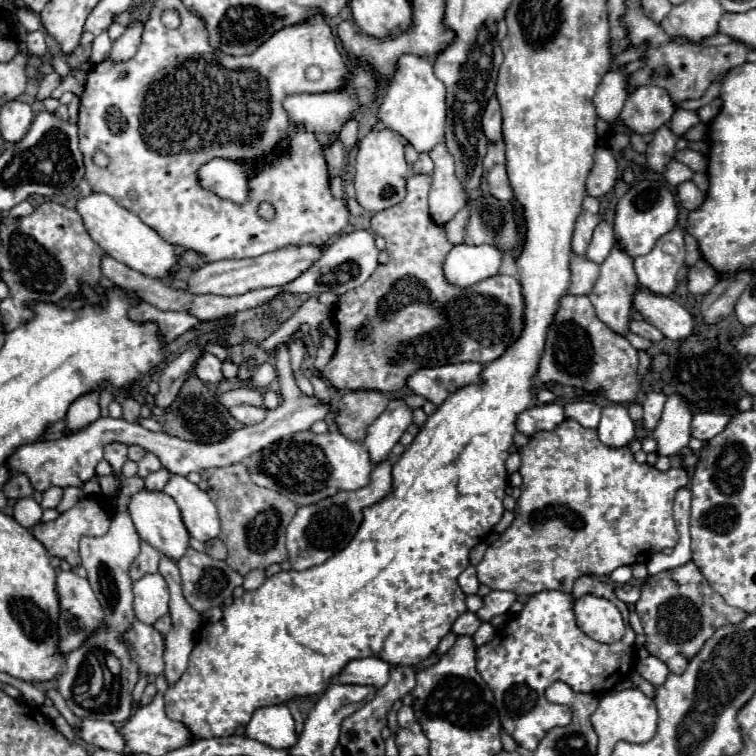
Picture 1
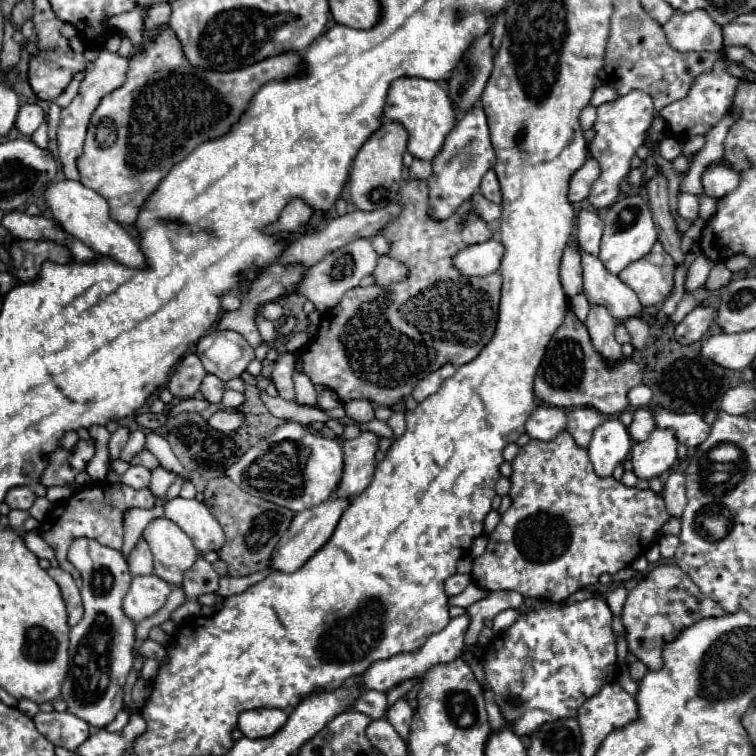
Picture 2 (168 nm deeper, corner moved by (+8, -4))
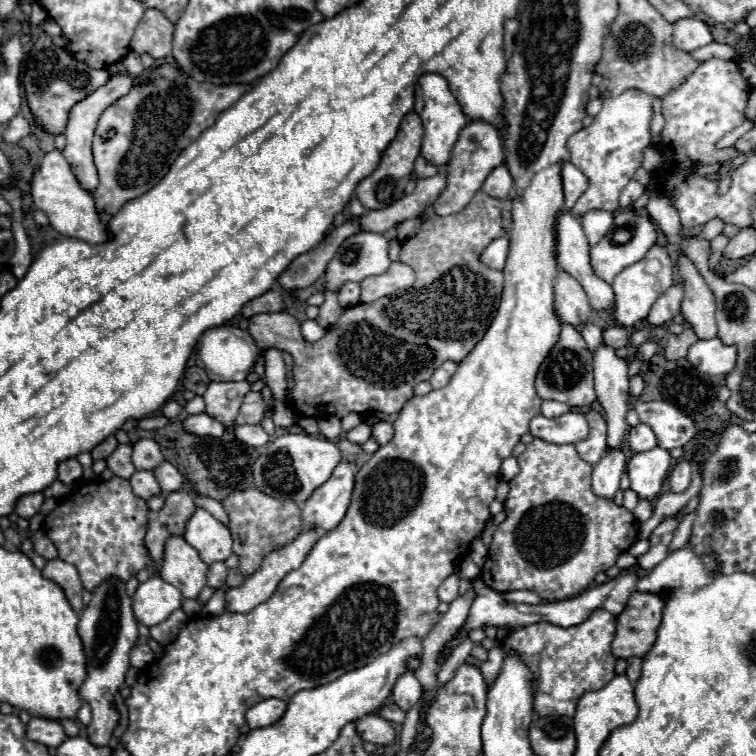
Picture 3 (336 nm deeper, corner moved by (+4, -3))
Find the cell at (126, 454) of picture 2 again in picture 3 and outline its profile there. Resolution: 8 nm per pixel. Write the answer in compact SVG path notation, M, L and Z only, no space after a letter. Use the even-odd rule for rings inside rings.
M144 438L134 444L132 462L136 470L156 470L164 462L164 456L160 452L160 446L154 440Z

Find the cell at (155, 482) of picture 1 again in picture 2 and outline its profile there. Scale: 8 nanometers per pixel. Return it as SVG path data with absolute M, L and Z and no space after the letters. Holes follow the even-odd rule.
M92 484L82 489L78 489L68 501L56 505L48 517L40 523L38 533L40 537L54 549L56 559L64 571L68 571L72 577L78 577L78 571L72 567L72 563L66 559L68 547L74 539L78 537L90 537L96 539L102 545L122 549L122 515L130 507L144 507L152 509L156 503L154 493L144 487L144 489L132 489L128 485L98 485Z

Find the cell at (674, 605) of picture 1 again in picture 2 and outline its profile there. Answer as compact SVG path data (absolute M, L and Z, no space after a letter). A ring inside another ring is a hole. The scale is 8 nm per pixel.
M660 563L652 567L638 585L628 593L624 603L622 621L626 627L626 641L630 653L634 653L650 671L660 671L664 667L662 651L668 643L680 637L680 633L708 617L722 617L726 611L722 607L702 595L702 591L692 583L692 579L674 563Z

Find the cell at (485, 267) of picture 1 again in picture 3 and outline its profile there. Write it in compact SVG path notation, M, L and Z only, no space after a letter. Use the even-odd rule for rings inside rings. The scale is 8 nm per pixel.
M506 236L492 240L482 254L482 262L486 266L492 266L494 270L502 270L504 262L506 262L506 256L508 256L508 246L510 246L510 242L508 242Z

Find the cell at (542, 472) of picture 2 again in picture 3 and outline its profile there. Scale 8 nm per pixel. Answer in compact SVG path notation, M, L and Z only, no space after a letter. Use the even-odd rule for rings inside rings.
M534 438L526 450L518 456L518 466L520 466L520 472L518 476L510 482L510 492L506 496L506 502L504 502L504 512L506 512L506 520L496 528L494 532L494 542L490 546L490 552L488 552L488 558L484 562L484 568L482 568L482 580L488 588L504 594L504 592L512 592L512 590L536 590L540 594L542 600L564 600L564 598L570 598L570 596L576 596L580 594L584 588L588 588L592 582L594 582L594 576L598 572L606 572L610 566L616 564L616 558L620 556L620 552L626 552L632 542L638 538L638 526L636 526L636 520L632 516L632 512L628 512L626 508L622 506L616 506L614 502L604 502L602 498L596 498L596 494L592 494L592 488L590 488L590 472L592 472L592 466L588 466L588 462L584 462L578 452L576 452L576 446L574 444L550 444L550 442L544 442L540 438Z

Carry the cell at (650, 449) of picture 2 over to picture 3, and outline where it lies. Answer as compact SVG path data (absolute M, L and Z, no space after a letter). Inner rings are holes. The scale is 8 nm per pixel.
M656 446L656 450L648 450L648 454L634 454L630 458L626 472L630 478L630 488L640 500L654 502L660 496L670 464L672 460L668 450L660 450L660 446Z

